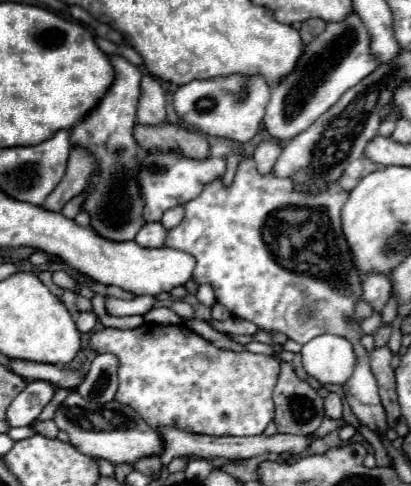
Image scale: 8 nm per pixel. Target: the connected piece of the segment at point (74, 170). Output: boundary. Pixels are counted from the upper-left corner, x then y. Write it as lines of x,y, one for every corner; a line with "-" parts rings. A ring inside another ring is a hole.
72,147
70,159
68,159
68,169
64,179
58,183
58,187
46,197
44,209
48,211
62,211
62,207
76,195
80,195
86,187
86,181
90,173
94,171
94,159
86,149

